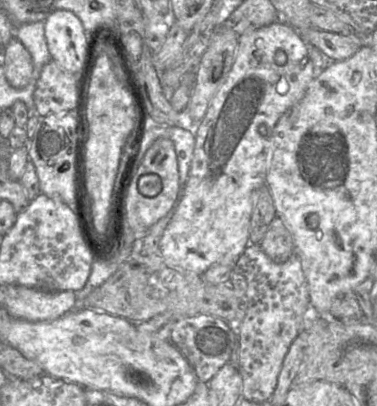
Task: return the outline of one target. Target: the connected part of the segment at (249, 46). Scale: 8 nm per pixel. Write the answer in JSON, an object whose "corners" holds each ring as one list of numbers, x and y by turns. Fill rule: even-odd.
{"corners":[[279,19,239,36,231,70,204,118,194,127,196,143,184,195,160,239,159,253,166,261,197,275,203,275,213,264,235,265,250,244,251,215,256,192,266,186,274,127,279,118,304,97,315,75,308,44,286,21],[279,50,287,55,284,65,276,63,275,55]]}

